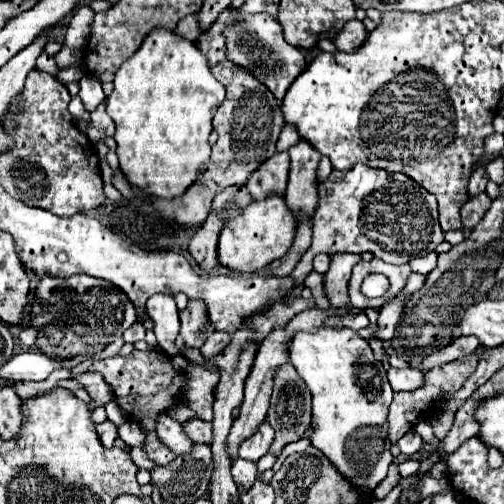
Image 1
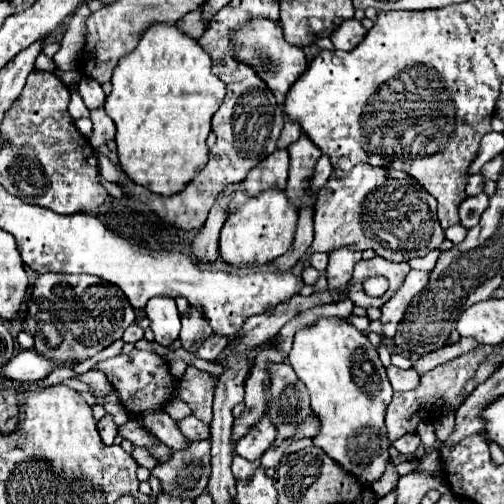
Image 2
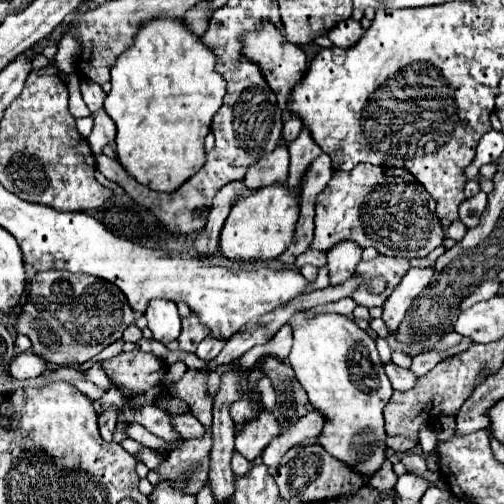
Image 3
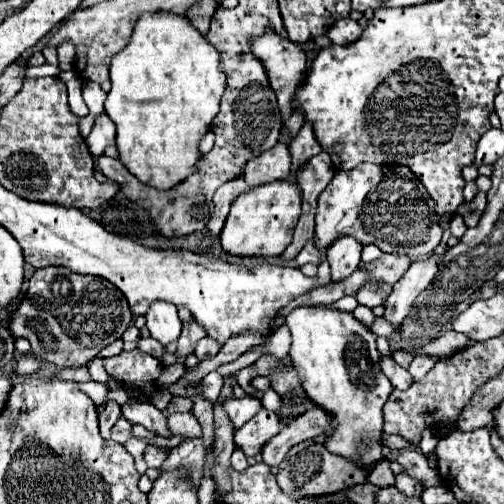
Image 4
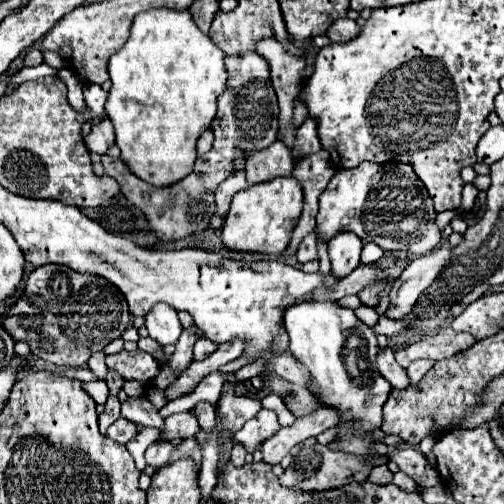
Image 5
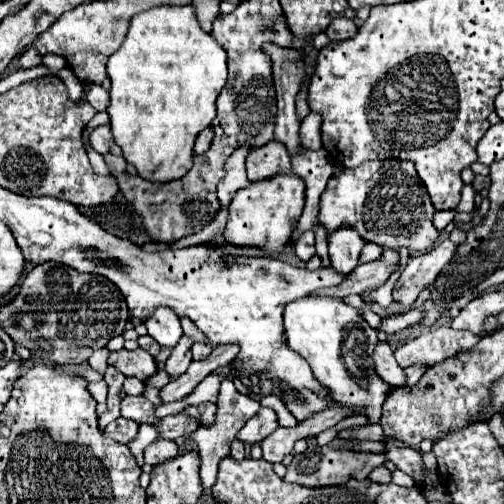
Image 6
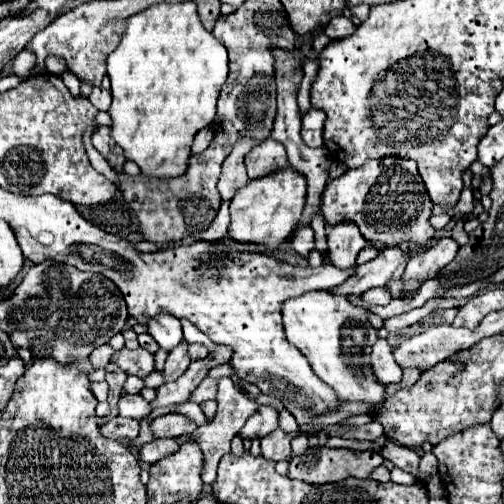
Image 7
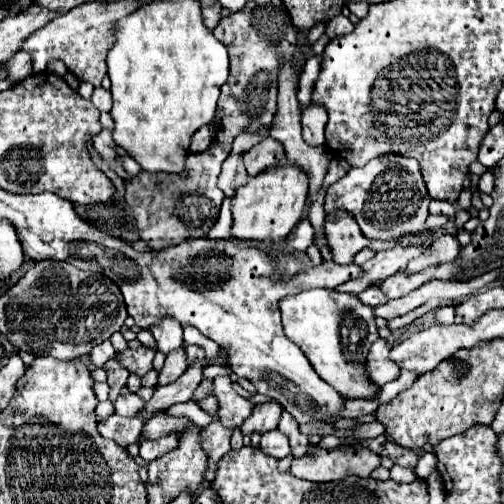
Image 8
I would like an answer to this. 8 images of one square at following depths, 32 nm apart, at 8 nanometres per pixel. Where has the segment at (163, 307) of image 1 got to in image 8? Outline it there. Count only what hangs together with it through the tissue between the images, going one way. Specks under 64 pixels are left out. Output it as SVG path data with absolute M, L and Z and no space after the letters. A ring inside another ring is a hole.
M162 320L160 324L156 324L156 328L150 328L150 332L154 334L158 352L162 354L170 354L172 350L178 350L184 346L182 326L176 324L176 320Z

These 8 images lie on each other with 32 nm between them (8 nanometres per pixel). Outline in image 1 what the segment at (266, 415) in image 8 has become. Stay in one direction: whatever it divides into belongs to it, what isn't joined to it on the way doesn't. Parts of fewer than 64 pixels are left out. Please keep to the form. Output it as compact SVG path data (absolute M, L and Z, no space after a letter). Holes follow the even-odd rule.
M264 420L248 440L242 440L242 444L238 448L238 456L244 460L258 462L264 456L264 452L268 452L272 440L274 440L274 430L268 424L268 420Z

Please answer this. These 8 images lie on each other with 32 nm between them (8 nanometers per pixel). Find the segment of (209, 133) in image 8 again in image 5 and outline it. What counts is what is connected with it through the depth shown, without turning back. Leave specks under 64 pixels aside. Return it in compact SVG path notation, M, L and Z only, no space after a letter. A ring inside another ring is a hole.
M210 128L198 138L198 144L196 144L196 152L198 152L198 156L202 156L202 154L206 154L210 148L212 148L212 140L214 140L214 134Z

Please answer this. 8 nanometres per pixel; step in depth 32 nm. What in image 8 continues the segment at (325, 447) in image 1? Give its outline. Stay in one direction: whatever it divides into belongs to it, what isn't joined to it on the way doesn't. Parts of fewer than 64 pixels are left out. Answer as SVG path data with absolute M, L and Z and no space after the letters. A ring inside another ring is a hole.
M314 288L280 300L284 334L300 346L310 360L316 374L334 386L344 398L376 396L376 386L364 372L364 360L378 338L376 314L370 306L364 306L356 294Z

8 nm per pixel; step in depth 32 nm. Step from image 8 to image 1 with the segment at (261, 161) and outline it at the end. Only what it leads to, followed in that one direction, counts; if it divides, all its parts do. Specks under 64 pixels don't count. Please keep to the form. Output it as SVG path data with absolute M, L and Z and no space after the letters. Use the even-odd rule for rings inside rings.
M276 152L264 164L260 164L244 184L252 198L260 200L260 196L266 196L268 192L284 194L288 180L288 164L290 164L288 152Z

